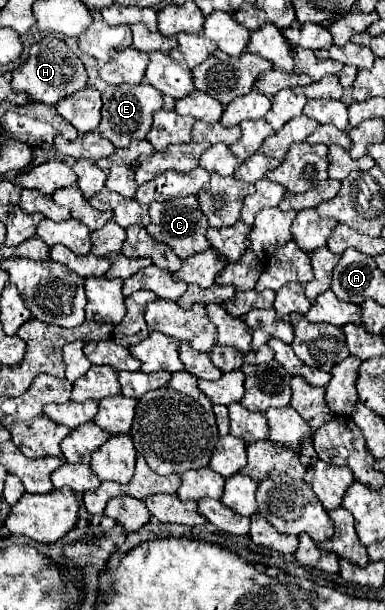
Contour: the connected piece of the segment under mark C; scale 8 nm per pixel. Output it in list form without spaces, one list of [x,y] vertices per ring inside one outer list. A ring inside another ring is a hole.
[[[185,196],[181,200],[171,200],[171,202],[155,202],[149,206],[149,214],[151,214],[151,224],[145,228],[147,234],[157,240],[157,242],[163,242],[167,246],[173,248],[173,252],[183,260],[183,258],[189,258],[191,254],[197,254],[197,252],[203,252],[207,250],[211,244],[209,240],[205,238],[205,232],[207,232],[207,218],[205,214],[199,210],[199,204],[197,204],[197,198],[195,196]]]

